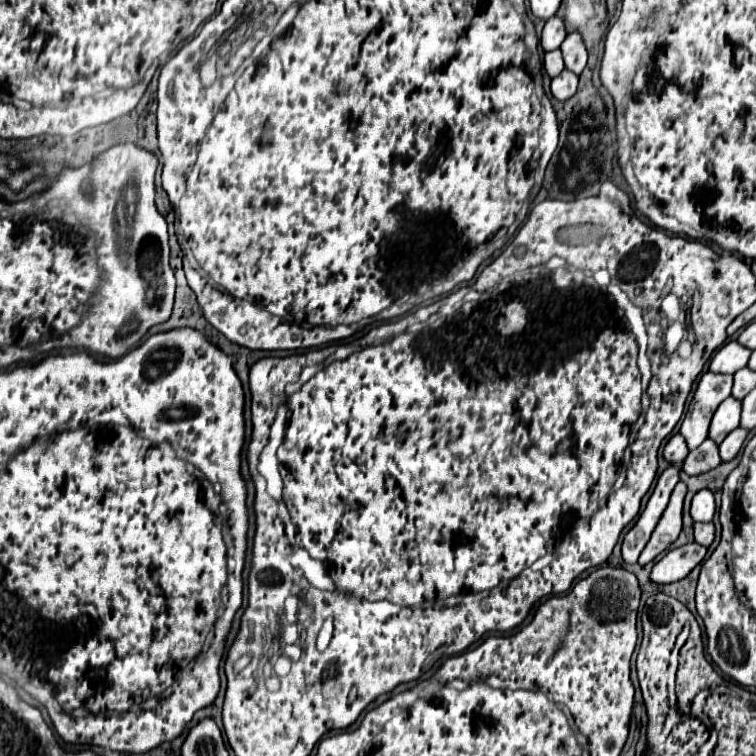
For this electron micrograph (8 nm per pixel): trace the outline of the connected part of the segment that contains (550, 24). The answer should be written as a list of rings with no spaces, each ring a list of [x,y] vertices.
[[[553,16],[545,22],[545,28],[543,28],[543,34],[541,34],[541,46],[545,52],[551,52],[551,50],[557,50],[561,46],[561,42],[565,40],[567,32],[565,32],[565,26],[563,26],[563,20]]]

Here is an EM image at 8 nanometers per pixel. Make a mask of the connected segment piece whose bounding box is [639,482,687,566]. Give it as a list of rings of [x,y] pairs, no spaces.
[[[679,482],[671,494],[671,500],[659,520],[659,524],[653,530],[651,540],[647,542],[647,546],[643,548],[641,556],[639,556],[639,564],[645,566],[647,562],[655,560],[661,552],[665,552],[679,536],[681,532],[681,510],[683,510],[683,498],[685,498],[685,484]]]

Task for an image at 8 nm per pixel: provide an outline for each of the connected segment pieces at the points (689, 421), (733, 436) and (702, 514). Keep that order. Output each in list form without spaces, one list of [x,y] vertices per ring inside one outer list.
[[[705,372],[701,376],[681,424],[681,436],[685,438],[689,450],[697,448],[707,438],[713,412],[731,394],[731,380],[733,376],[713,372]]]
[[[735,428],[721,444],[719,444],[719,454],[721,454],[721,460],[723,462],[729,462],[735,458],[735,454],[739,452],[739,448],[743,446],[747,438],[747,430],[745,428]]]
[[[699,490],[691,500],[691,518],[693,522],[711,522],[715,514],[715,500],[709,490]]]

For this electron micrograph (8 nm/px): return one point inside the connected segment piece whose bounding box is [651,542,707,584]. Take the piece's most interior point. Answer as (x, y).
(677, 563)

